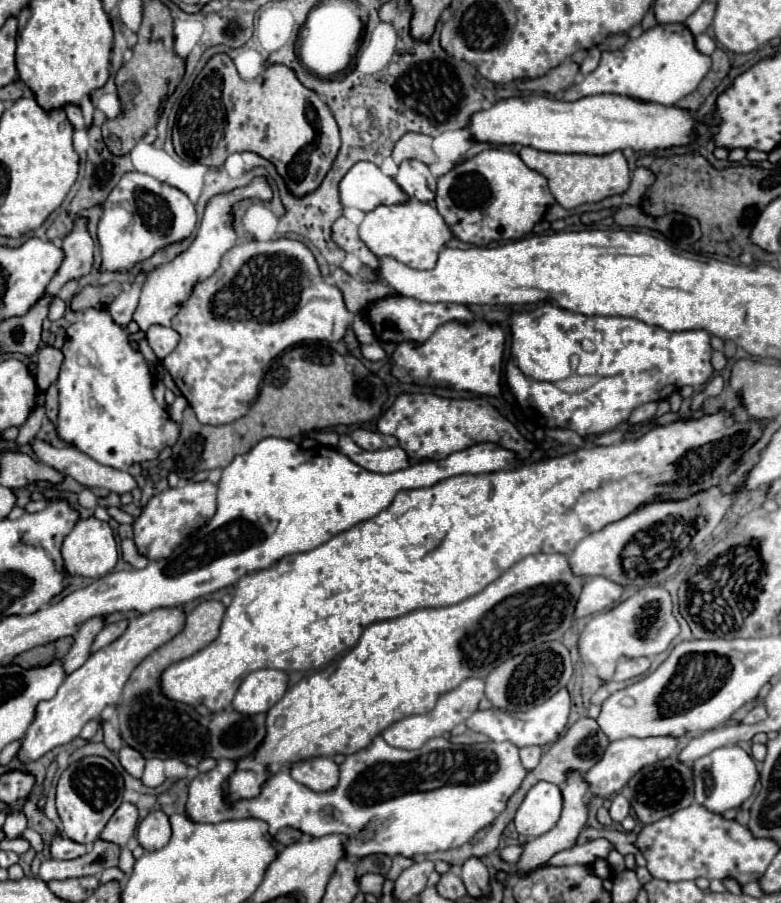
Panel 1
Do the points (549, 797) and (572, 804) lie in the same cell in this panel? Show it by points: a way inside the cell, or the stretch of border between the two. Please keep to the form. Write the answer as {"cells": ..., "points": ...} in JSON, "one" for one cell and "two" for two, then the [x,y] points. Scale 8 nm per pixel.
{"cells":"two","points":[[525,840],[540,837],[557,824],[563,810],[562,787]]}

